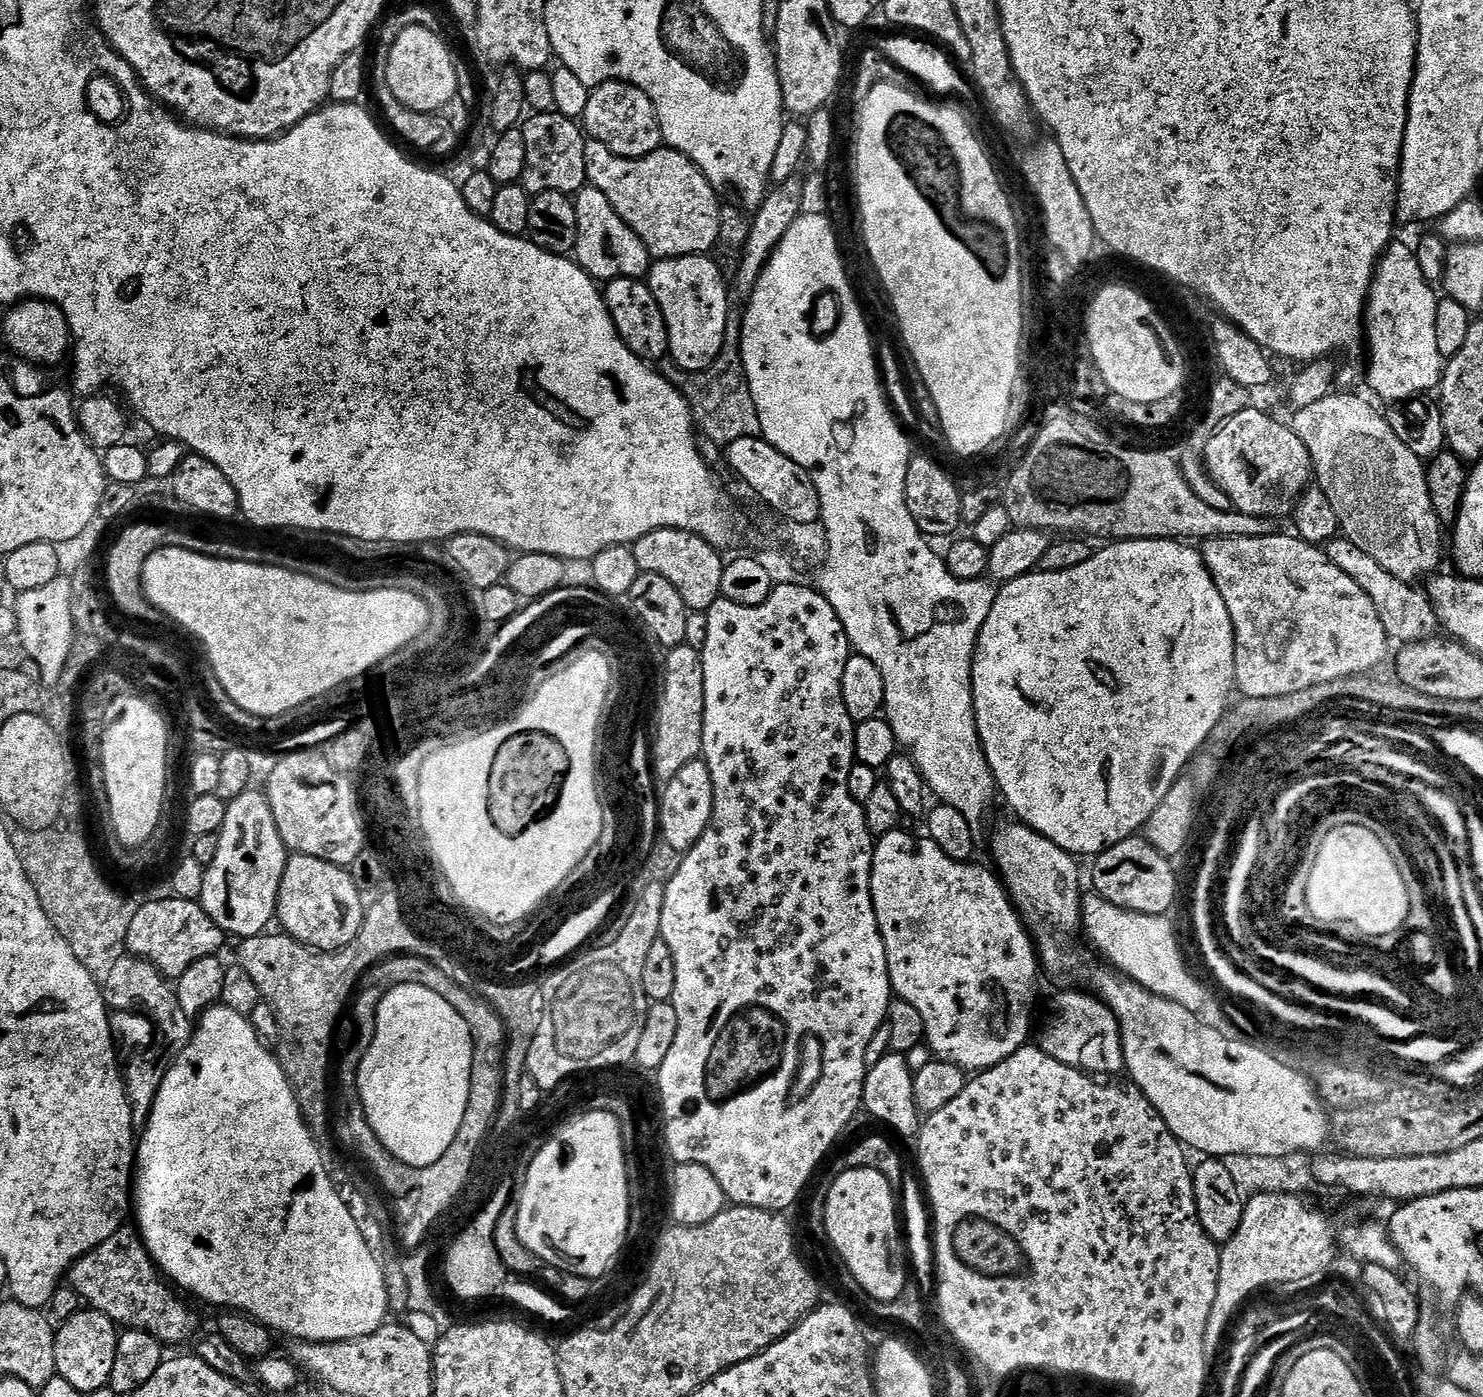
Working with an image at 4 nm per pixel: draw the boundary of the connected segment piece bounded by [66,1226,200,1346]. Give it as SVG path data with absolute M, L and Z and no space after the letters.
M132 1226L119 1228L106 1238L106 1242L102 1242L102 1246L76 1261L66 1280L72 1291L80 1295L81 1301L89 1300L92 1303L89 1305L110 1317L113 1324L128 1330L148 1332L165 1346L186 1343L200 1324L199 1318L167 1288L169 1285L162 1279L144 1239Z

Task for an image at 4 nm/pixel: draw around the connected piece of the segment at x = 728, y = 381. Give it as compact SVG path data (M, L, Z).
M729 259L721 265L723 280L727 286L727 318L726 338L723 339L723 348L718 358L705 371L687 373L688 382L682 386L684 398L692 412L695 427L712 442L716 442L720 448L740 438L760 436L761 422L758 418L757 407L754 406L753 395L750 394L749 380L745 376L744 363L740 356L741 330L744 328L744 313L751 300L752 290L755 287L755 279L742 271L737 259Z

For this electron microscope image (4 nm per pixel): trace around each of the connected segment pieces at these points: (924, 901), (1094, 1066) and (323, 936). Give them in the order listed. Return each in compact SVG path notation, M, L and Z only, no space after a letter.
M905 830L888 832L875 841L872 849L872 901L878 918L880 933L886 946L886 958L888 959L888 973L892 983L893 993L899 999L910 1002L918 1014L922 1014L924 1023L924 1035L926 1048L937 1060L945 1060L947 1064L953 1064L959 1068L975 1074L992 1068L998 1062L1010 1058L1018 1049L1029 1043L1028 1035L1032 1032L1032 1015L1036 1012L1036 979L1042 973L1042 964L1038 959L1038 949L1030 935L1025 923L1020 918L1016 905L1012 903L999 875L995 871L987 872L979 868L976 862L961 862L950 858L930 838L919 840L911 836Z
M1062 992L1053 998L1046 1024L1036 1040L1037 1045L1055 1061L1071 1068L1079 1068L1089 1075L1121 1075L1125 1067L1120 1023L1103 1000L1091 993L1085 993Z
M289 855L282 878L276 916L285 933L300 944L321 952L335 952L356 940L366 923L366 900L353 880L351 871L329 860Z

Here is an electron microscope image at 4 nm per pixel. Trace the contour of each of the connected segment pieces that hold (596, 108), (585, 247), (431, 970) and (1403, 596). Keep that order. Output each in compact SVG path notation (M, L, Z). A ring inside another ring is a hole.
M610 80L591 91L582 126L589 139L602 142L616 157L637 160L656 152L664 144L651 98L641 88L624 81Z
M585 186L575 193L574 203L578 214L578 242L574 253L576 263L597 282L647 277L650 267L648 248L629 230L626 222L622 222L614 206L610 206L606 194L597 188Z
M400 954L381 961L369 971L368 978L374 984L407 983L422 985L428 990L433 990L435 993L441 994L442 998L454 1006L454 1010L457 1010L458 1014L461 1014L465 1018L467 1026L471 1030L473 1045L482 1050L498 1045L504 1034L506 1035L504 1022L499 1013L485 999L476 995L471 989L462 987L456 980L453 980L444 971L443 967L440 967L438 964L434 965L432 962L425 957Z
M1346 538L1329 540L1326 545L1326 555L1350 578L1354 578L1354 582L1358 582L1362 590L1366 590L1366 594L1378 610L1388 637L1393 641L1400 640L1401 645L1415 644L1417 640L1429 639L1430 632L1427 632L1424 627L1427 624L1437 623L1436 611L1432 609L1432 601L1421 589L1419 592L1418 589L1412 588L1416 586L1409 581L1399 580L1397 576L1387 572L1381 564L1374 562L1374 558L1370 558L1370 554L1358 550L1358 546L1354 546L1354 542Z

